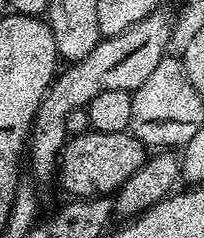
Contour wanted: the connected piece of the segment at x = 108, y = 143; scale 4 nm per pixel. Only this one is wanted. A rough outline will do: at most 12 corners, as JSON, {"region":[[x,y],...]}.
{"region":[[129,131],[67,138],[56,183],[67,196],[110,197],[144,166]]}

